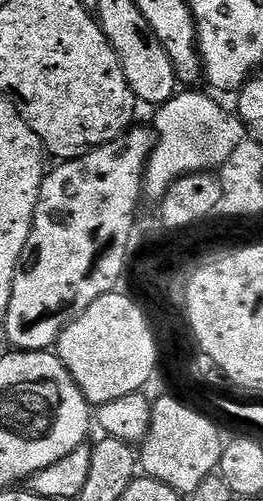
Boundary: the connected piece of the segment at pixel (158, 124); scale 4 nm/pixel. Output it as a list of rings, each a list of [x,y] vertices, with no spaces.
[[[199,90],[180,91],[171,100],[166,100],[164,104],[158,105],[153,123],[153,143],[149,148],[147,166],[143,170],[143,190],[146,199],[152,202],[162,200],[163,195],[169,190],[173,182],[177,182],[183,176],[188,176],[194,172],[211,172],[224,164],[233,150],[245,139],[243,123],[239,121],[238,115],[226,112],[217,101],[214,95],[206,96]]]

